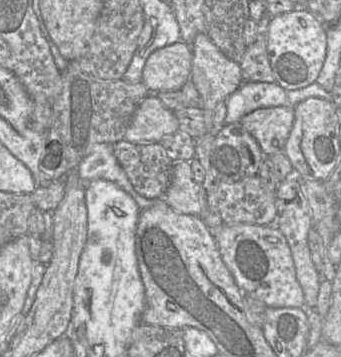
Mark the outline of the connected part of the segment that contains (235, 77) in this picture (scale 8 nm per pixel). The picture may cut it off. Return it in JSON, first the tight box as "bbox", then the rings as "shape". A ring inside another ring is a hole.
{"bbox":[190,32,243,111],"shape":[[[204,32],[199,33],[195,37],[190,47],[193,54],[190,79],[193,84],[195,84],[203,99],[203,108],[214,111],[220,102],[226,101],[228,97],[243,83],[240,64],[227,58]]]}

